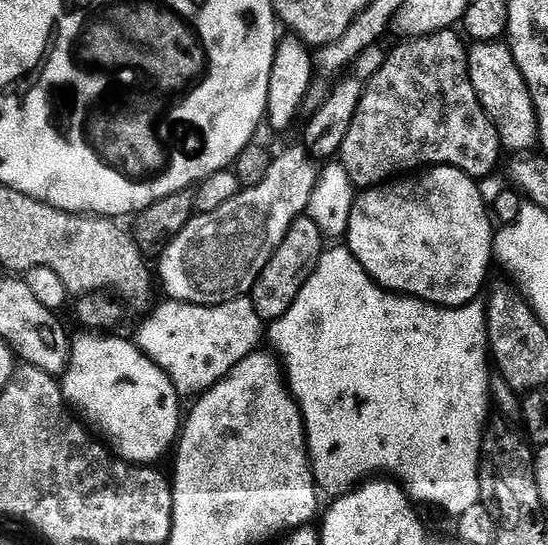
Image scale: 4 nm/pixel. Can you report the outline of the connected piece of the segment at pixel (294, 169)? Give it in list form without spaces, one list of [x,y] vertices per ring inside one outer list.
[[[303,148],[288,149],[284,154],[273,156],[270,171],[266,171],[266,179],[253,189],[241,188],[230,203],[222,203],[218,211],[197,213],[190,223],[167,245],[158,258],[158,281],[164,284],[167,296],[171,300],[196,305],[218,305],[230,303],[239,297],[247,297],[252,292],[258,275],[262,275],[262,267],[270,259],[270,255],[282,243],[290,223],[307,210],[310,195],[316,186],[317,166],[304,152]]]

